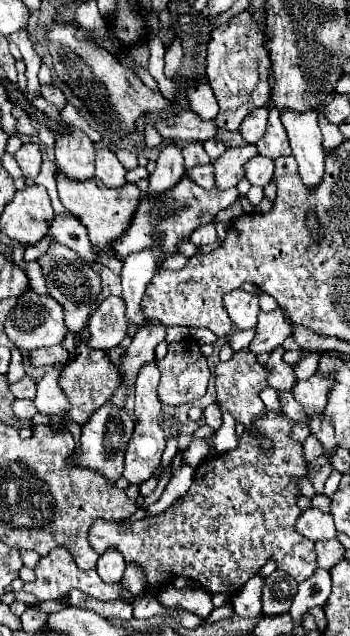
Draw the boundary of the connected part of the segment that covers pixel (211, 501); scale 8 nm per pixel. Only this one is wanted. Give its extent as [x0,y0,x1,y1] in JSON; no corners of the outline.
[89,411,317,595]

